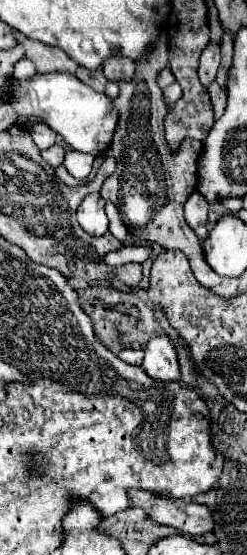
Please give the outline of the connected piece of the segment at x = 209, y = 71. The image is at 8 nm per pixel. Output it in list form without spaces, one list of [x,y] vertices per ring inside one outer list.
[[[212,43],[208,47],[204,47],[202,55],[200,55],[200,67],[198,67],[198,75],[204,87],[208,87],[208,83],[212,83],[216,79],[216,71],[220,67],[220,45]]]

